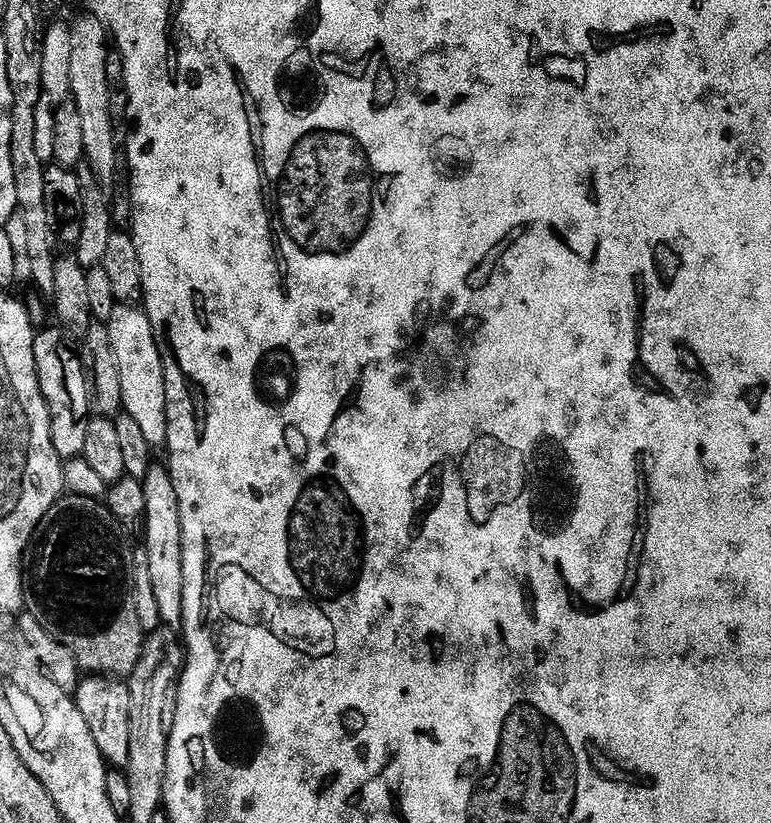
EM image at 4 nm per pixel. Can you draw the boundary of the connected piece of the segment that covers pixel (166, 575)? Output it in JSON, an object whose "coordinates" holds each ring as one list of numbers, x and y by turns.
{"coordinates":[[153,463,152,469,142,482,146,494,146,514,142,521,144,528,144,544,142,551,148,555,148,577,154,590,154,599,158,601,160,623,164,628,179,629,184,623,184,575,182,574,182,522,178,510,178,494,174,490,172,476,163,463]]}

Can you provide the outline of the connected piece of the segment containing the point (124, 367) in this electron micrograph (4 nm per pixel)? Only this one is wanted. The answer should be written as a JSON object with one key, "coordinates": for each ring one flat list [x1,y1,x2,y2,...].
{"coordinates":[[118,306,107,320,106,327,110,334,110,350,118,366,118,382,122,384,123,415,134,418,152,449,163,449,168,443,166,378,164,362,160,359,160,344,156,340,150,318,143,307]]}

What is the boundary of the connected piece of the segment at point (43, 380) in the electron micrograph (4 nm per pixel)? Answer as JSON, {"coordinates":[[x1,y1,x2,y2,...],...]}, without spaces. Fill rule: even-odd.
{"coordinates":[[51,326,45,332,36,332,34,342,34,366,38,374,38,386,42,390,42,398,46,398,46,406,50,410,50,438,54,442,54,450,61,461,83,457,86,446,86,426,90,419,88,403,89,373,84,371,84,363,80,361,78,348,73,337,63,328]]}

